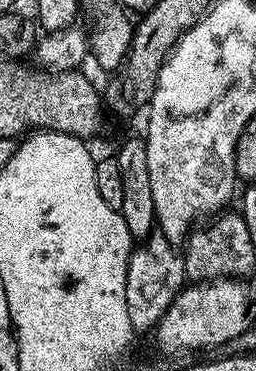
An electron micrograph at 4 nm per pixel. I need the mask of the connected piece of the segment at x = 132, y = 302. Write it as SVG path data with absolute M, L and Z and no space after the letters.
M151 234L133 249L128 262L124 298L128 298L128 318L135 333L153 333L159 327L160 318L172 306L176 294L187 283L186 262L181 251L176 249L175 241L165 234Z

